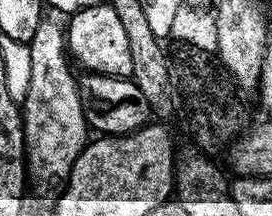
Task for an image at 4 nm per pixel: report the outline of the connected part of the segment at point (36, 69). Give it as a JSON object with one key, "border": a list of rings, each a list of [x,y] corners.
{"border":[[[41,20],[30,43],[30,82],[21,101],[26,169],[46,189],[61,188],[72,173],[78,155],[87,144],[90,129],[83,115],[78,81],[73,77],[66,35],[58,24]]]}

